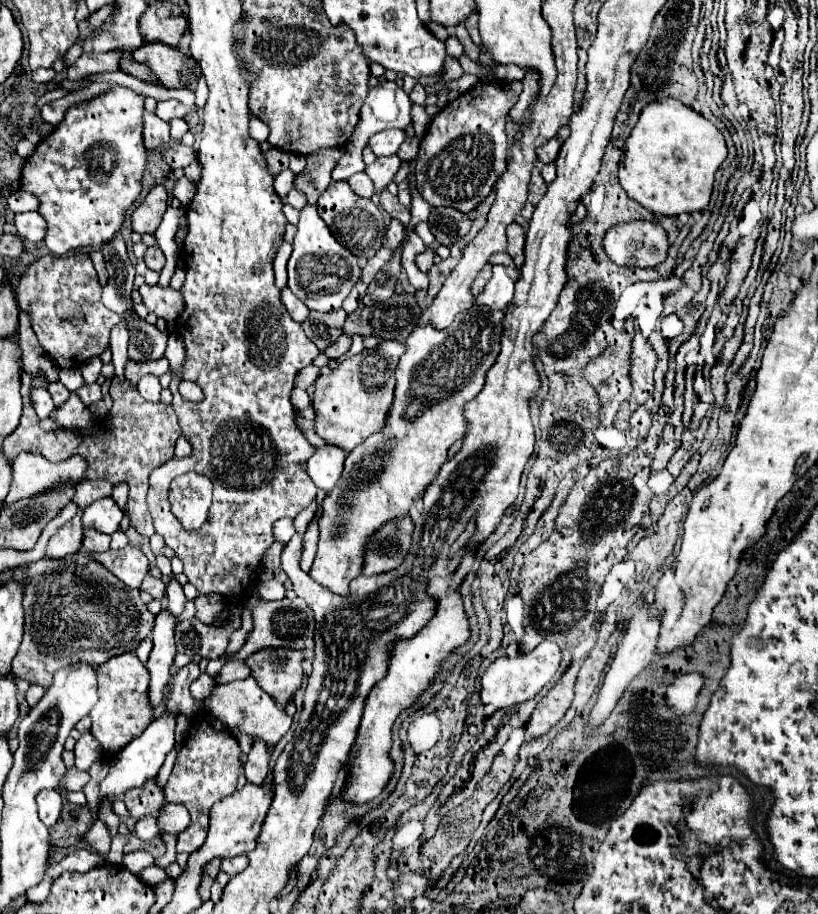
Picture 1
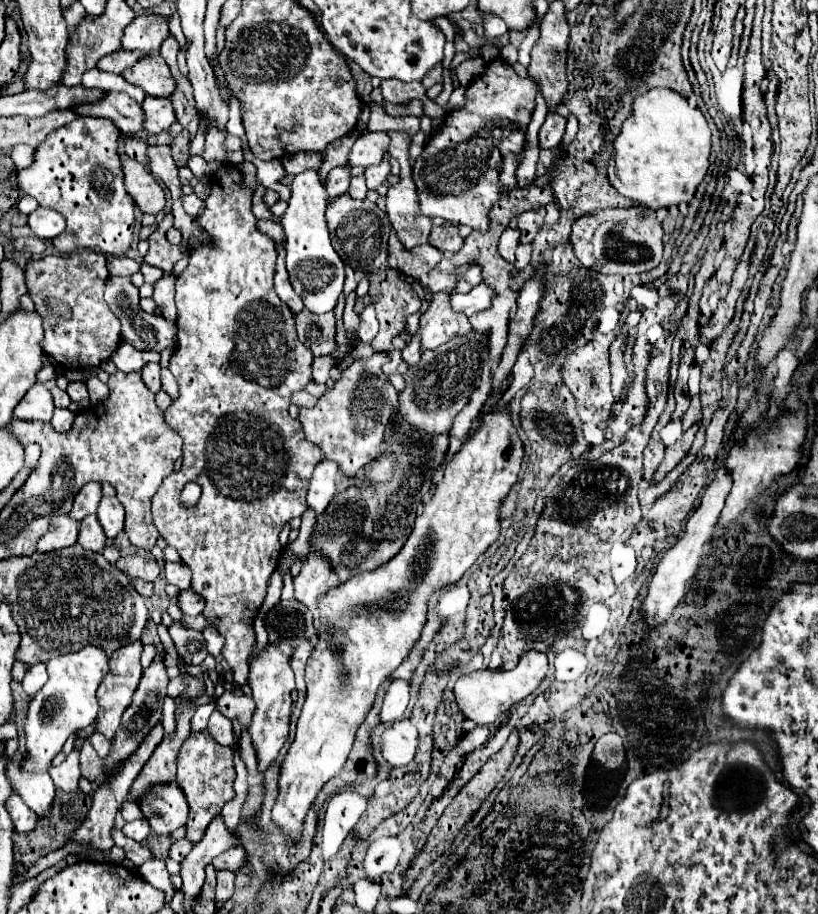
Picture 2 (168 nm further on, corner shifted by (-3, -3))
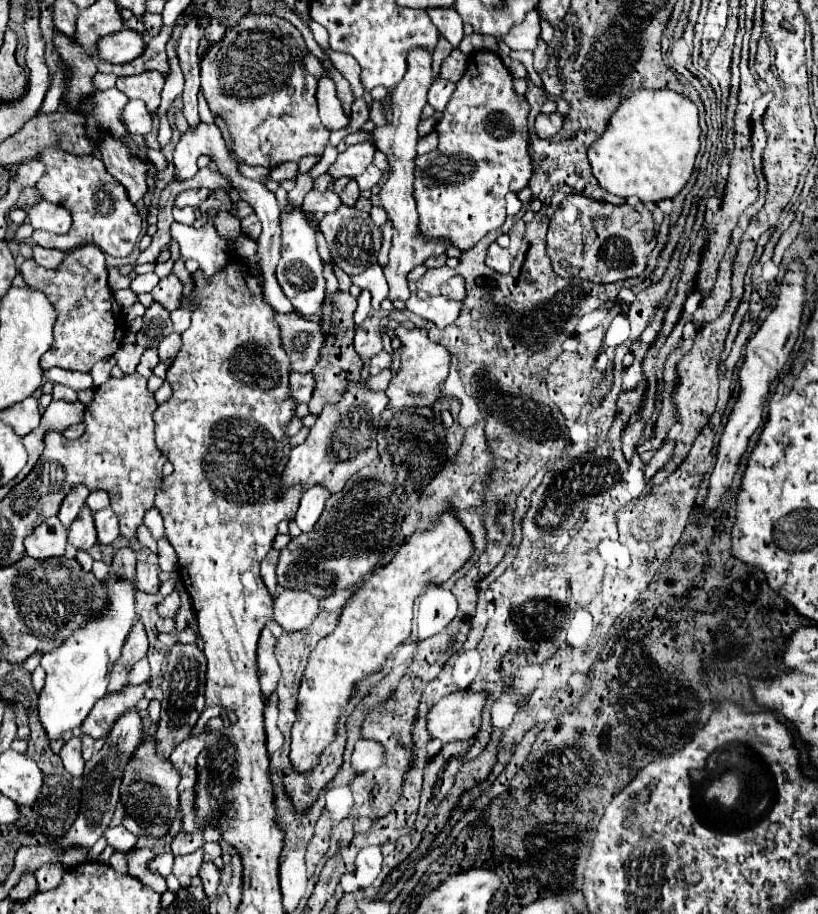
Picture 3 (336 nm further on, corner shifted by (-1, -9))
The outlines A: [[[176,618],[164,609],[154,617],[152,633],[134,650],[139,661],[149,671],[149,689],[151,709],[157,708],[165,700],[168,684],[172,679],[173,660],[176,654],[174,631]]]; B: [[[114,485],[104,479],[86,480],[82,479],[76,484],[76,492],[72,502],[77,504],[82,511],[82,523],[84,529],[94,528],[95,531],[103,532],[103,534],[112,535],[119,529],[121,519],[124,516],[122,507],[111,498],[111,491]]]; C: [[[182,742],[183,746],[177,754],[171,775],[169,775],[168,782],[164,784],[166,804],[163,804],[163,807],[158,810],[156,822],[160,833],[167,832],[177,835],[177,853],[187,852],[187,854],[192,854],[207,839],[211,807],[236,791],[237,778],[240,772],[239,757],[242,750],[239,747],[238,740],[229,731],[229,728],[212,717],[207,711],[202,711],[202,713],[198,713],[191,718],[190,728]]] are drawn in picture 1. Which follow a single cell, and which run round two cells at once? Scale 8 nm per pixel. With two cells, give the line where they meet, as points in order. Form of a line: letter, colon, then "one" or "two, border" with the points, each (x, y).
A: two, border (151, 634), (152, 647), (145, 664)
B: two, border (110, 496), (107, 495), (97, 499), (82, 511)
C: two, border (166, 802), (181, 803), (188, 811), (189, 822), (177, 835)

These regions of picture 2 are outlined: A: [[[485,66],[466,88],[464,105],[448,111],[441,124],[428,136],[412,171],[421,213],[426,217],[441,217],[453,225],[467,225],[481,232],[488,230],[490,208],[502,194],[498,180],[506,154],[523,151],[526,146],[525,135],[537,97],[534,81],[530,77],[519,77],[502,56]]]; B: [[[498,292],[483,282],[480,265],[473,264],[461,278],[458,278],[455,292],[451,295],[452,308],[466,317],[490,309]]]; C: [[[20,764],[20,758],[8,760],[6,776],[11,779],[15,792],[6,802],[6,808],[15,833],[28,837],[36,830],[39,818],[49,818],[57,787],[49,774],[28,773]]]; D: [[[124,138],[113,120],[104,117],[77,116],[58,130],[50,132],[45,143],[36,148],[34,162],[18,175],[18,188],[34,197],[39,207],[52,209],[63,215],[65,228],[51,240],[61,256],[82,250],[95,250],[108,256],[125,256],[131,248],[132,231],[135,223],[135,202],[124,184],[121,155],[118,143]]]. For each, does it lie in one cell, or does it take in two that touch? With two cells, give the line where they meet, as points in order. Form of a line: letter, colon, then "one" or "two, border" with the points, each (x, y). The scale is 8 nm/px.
A: one
B: two, border (482, 282), (468, 292), (455, 292)
C: two, border (15, 792), (26, 804), (39, 817)
D: one

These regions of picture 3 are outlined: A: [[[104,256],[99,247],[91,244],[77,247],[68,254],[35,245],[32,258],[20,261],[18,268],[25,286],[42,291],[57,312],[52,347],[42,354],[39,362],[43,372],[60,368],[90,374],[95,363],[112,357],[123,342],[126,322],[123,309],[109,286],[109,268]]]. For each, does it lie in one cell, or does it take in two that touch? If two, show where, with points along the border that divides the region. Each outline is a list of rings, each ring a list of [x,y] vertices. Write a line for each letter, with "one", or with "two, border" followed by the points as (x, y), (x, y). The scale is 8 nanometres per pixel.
A: two, border (65, 254), (63, 261), (55, 268), (45, 268), (32, 257)

